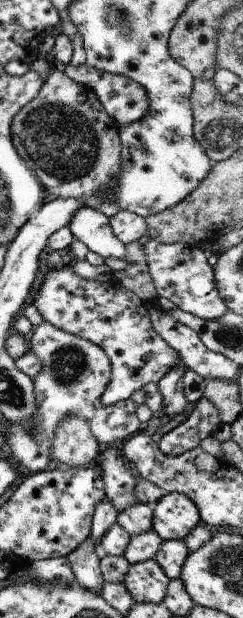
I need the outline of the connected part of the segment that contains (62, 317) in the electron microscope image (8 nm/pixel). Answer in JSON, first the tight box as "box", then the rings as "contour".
{"box":[32,265,183,405],"contour":[[[71,265],[61,269],[50,268],[34,296],[32,305],[45,322],[56,329],[88,340],[105,353],[110,362],[110,381],[100,396],[102,405],[129,401],[135,391],[141,390],[146,384],[156,384],[167,371],[183,365],[177,353],[153,330],[146,304],[114,280],[101,283],[92,277],[79,277],[72,273]]]}

